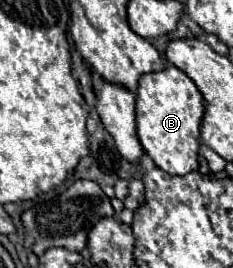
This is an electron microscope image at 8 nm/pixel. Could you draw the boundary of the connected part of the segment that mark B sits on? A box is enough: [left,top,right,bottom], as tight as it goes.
[137,65,203,175]

